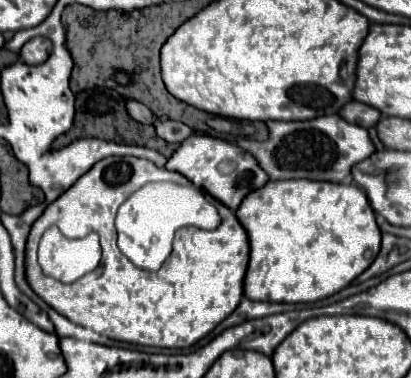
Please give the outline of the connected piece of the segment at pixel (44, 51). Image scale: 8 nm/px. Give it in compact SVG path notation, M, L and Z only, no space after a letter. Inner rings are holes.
M35 37L33 41L23 45L19 55L21 55L21 61L25 61L27 65L39 65L49 59L51 51L53 51L53 43L47 37Z

